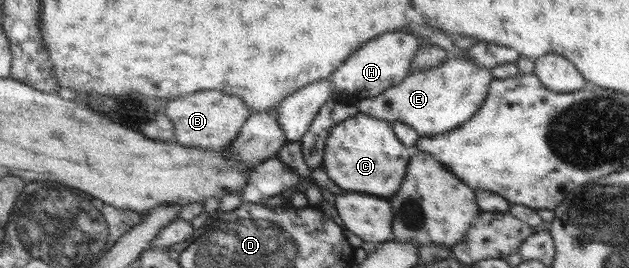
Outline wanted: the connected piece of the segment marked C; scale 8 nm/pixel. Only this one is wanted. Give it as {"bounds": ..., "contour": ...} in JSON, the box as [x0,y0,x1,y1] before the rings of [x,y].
{"bounds":[322,112,414,198],"contour":[[[359,112],[332,126],[325,141],[322,166],[330,179],[346,192],[364,192],[382,198],[398,193],[414,153],[396,137],[392,123]]]}

